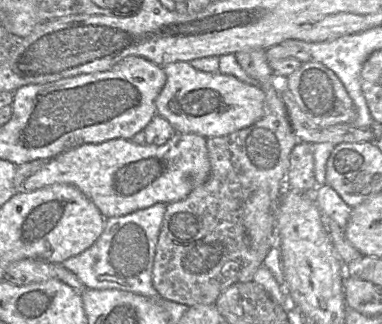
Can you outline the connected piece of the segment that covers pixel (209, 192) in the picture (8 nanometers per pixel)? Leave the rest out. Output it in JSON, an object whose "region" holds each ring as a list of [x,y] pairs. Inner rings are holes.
{"region":[[[254,49],[254,50],[249,50],[249,51],[241,51],[241,52],[237,52],[235,56],[236,56],[237,62],[240,64],[244,72],[248,76],[250,76],[252,79],[254,79],[257,82],[257,86],[260,87],[265,93],[265,113],[258,121],[256,121],[254,124],[246,128],[237,130],[225,136],[206,138],[208,157],[209,157],[210,167],[211,167],[209,176],[203,184],[195,187],[186,198],[167,204],[163,223],[160,229],[160,233],[159,233],[158,241],[156,245],[156,251],[155,251],[155,256],[154,256],[153,268],[152,268],[153,287],[157,291],[159,297],[165,300],[170,300],[170,301],[180,303],[180,304],[184,304],[188,307],[193,307],[195,305],[214,305],[218,297],[220,296],[220,294],[230,285],[234,283],[239,283],[239,282],[241,283],[250,282],[253,280],[253,276],[256,270],[262,265],[264,258],[266,257],[271,247],[269,244],[257,246],[256,249],[252,249],[250,247],[250,242],[247,237],[247,233],[246,233],[243,221],[242,221],[243,206],[246,200],[249,198],[249,196],[254,191],[259,190],[259,189],[266,191],[273,203],[274,238],[275,238],[276,207],[278,205],[281,194],[285,188],[285,179],[286,179],[287,172],[289,169],[289,165],[290,165],[291,152],[299,141],[297,137],[295,136],[292,126],[290,124],[290,121],[288,119],[286,107],[281,98],[281,94],[277,92],[273,86],[273,71],[269,66],[265,50]]]}

